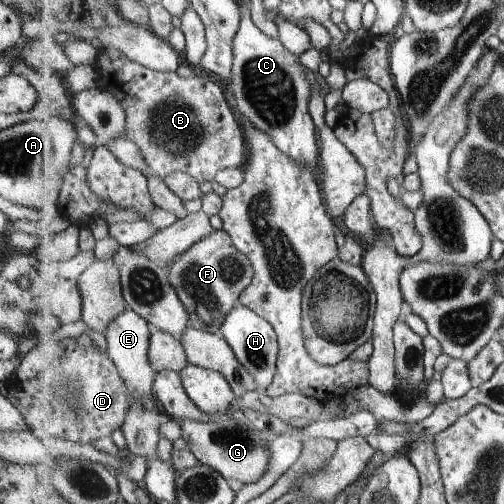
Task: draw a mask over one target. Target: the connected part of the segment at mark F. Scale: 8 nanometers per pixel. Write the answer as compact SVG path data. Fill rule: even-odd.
M225 230L215 231L181 254L169 267L169 278L177 296L189 312L189 324L222 337L225 318L239 304L241 294L252 284L252 261L237 250Z

